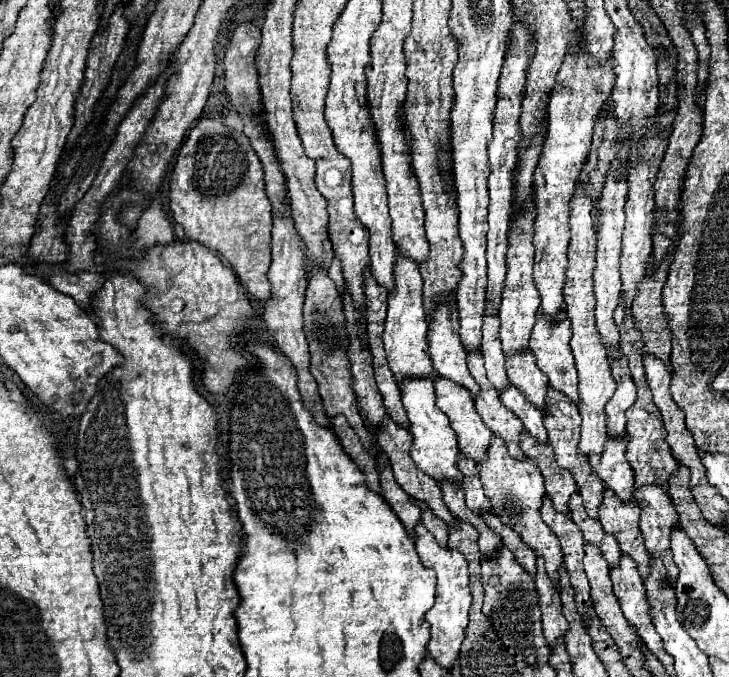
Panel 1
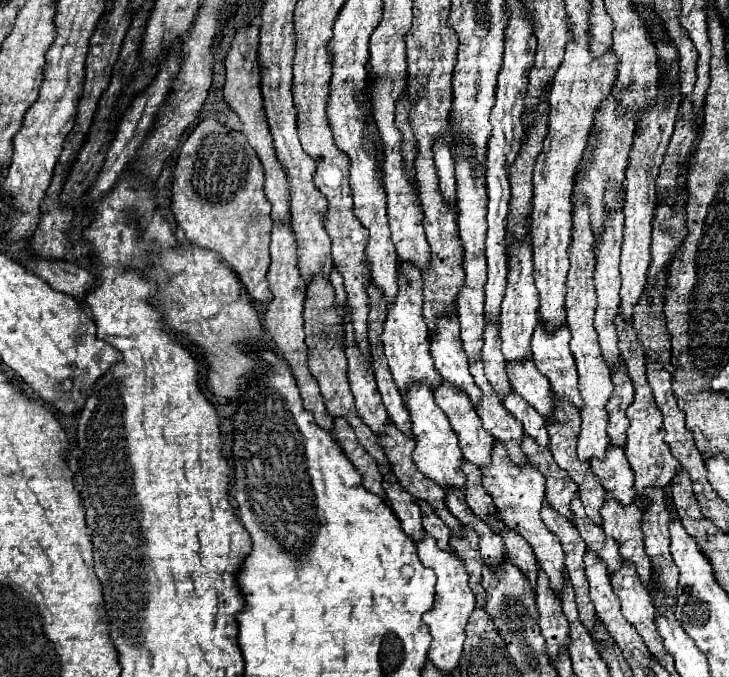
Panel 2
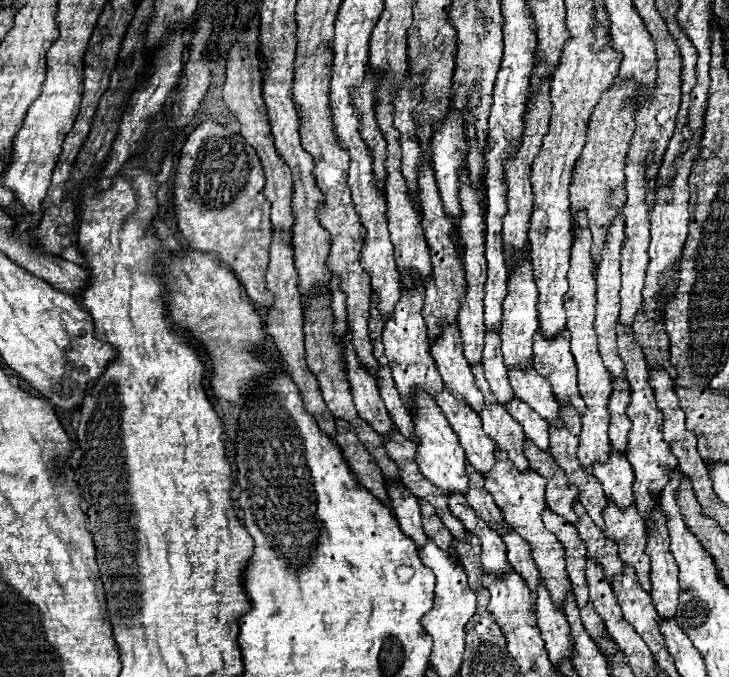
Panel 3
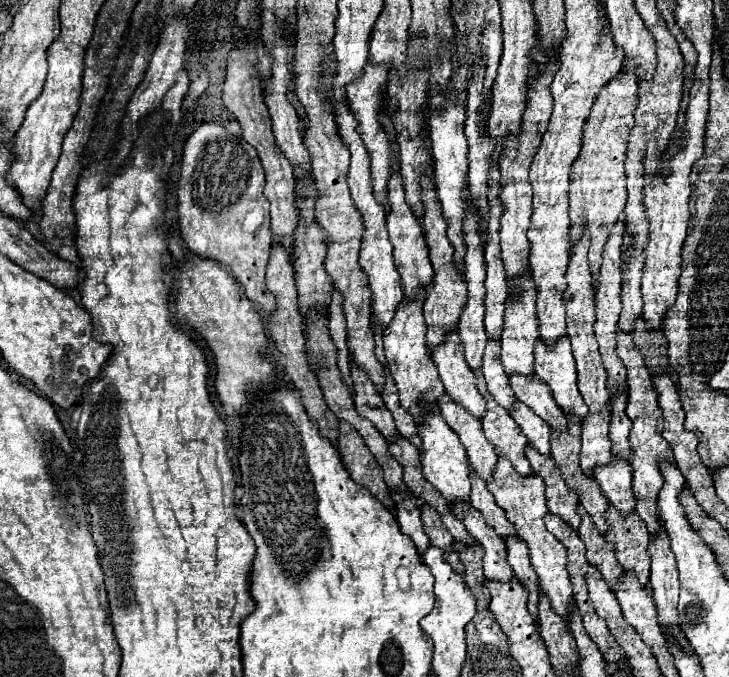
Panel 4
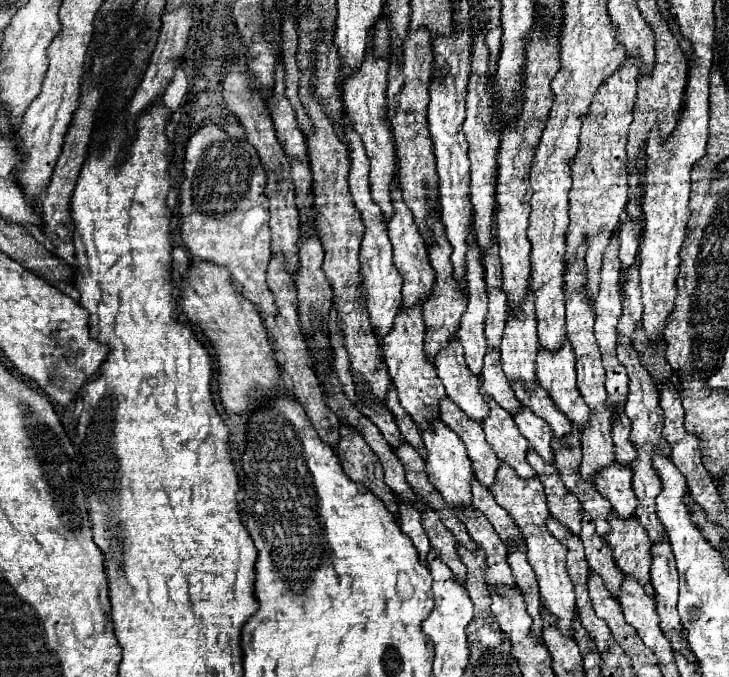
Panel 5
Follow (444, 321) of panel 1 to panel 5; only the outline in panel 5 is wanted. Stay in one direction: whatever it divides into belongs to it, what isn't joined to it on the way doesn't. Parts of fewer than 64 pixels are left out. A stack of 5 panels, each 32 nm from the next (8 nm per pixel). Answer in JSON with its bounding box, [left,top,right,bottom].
[436,340,490,424]

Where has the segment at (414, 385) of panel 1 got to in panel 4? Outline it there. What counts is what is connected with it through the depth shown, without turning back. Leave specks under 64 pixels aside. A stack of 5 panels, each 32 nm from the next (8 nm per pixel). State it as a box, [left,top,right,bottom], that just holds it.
[418,408,470,504]

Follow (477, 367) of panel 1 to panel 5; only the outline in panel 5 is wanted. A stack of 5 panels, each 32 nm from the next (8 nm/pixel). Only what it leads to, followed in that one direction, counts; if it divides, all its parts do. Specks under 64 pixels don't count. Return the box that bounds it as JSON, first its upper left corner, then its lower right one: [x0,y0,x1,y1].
[484,396,536,478]

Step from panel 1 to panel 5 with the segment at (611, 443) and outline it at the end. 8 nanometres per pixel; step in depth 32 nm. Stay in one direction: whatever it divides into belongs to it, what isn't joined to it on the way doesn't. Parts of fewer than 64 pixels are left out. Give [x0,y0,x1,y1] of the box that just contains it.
[596,462,638,520]

